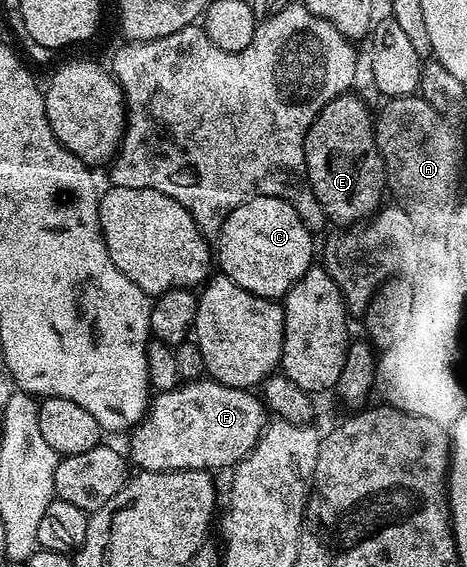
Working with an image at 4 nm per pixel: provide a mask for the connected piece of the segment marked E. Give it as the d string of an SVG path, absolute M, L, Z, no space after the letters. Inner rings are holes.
M353 93L334 97L310 125L304 142L308 183L325 216L336 225L355 225L381 206L380 187L385 186L384 160L376 148L376 132L370 107Z

